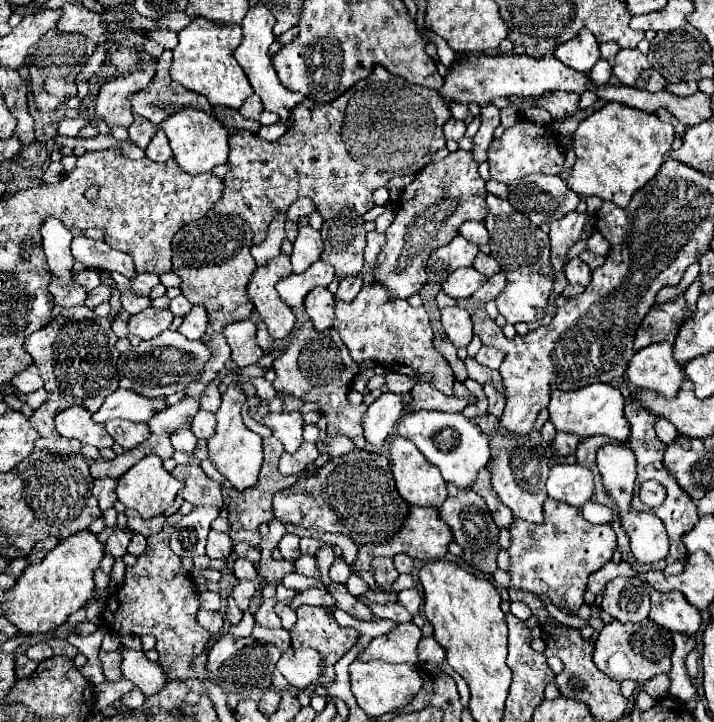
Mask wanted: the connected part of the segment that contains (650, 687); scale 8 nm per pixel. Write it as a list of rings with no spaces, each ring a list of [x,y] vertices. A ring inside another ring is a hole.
[[[661,673],[661,675],[655,675],[653,679],[649,679],[641,689],[645,693],[649,693],[653,699],[659,699],[659,697],[663,697],[663,695],[669,693],[669,685],[671,685],[671,677],[665,675],[665,673]]]

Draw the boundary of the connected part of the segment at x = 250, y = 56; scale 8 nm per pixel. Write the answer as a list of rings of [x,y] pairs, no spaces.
[[[261,1],[251,3],[249,5],[249,11],[247,11],[243,23],[241,23],[241,27],[243,27],[243,43],[235,49],[235,59],[243,67],[245,75],[249,77],[249,83],[251,83],[253,91],[261,97],[263,107],[267,111],[277,113],[281,117],[281,121],[287,121],[289,115],[291,115],[291,109],[295,105],[299,105],[305,97],[301,93],[293,93],[293,91],[285,89],[281,85],[281,81],[277,79],[277,73],[275,73],[275,69],[271,65],[271,57],[269,57],[269,47],[275,41],[275,35],[271,31],[273,25],[275,25],[275,15]]]

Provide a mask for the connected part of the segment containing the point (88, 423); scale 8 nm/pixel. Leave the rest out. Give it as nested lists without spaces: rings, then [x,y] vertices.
[[[73,405],[65,411],[61,411],[55,417],[57,433],[65,439],[77,439],[81,443],[89,443],[97,449],[113,447],[113,437],[105,431],[103,423],[95,423],[91,419],[91,413],[83,409],[81,405]]]

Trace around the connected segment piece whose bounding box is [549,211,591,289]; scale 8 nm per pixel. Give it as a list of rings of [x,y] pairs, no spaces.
[[[571,211],[563,219],[553,221],[549,225],[549,239],[551,239],[551,267],[553,267],[553,289],[565,289],[567,279],[563,273],[565,255],[575,245],[575,241],[581,237],[587,219],[591,213],[579,213]]]

